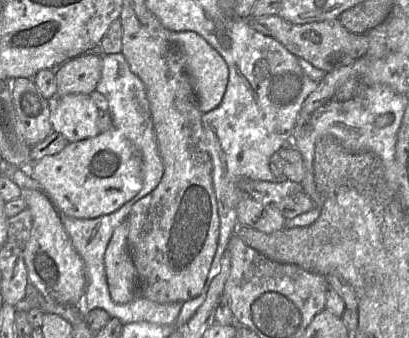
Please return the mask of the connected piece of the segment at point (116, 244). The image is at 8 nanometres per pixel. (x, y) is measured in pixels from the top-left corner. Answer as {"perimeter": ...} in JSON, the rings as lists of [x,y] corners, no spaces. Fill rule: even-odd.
{"perimeter":[[[128,219],[113,232],[104,255],[105,273],[111,299],[127,304],[138,295],[137,275],[128,248]]]}

